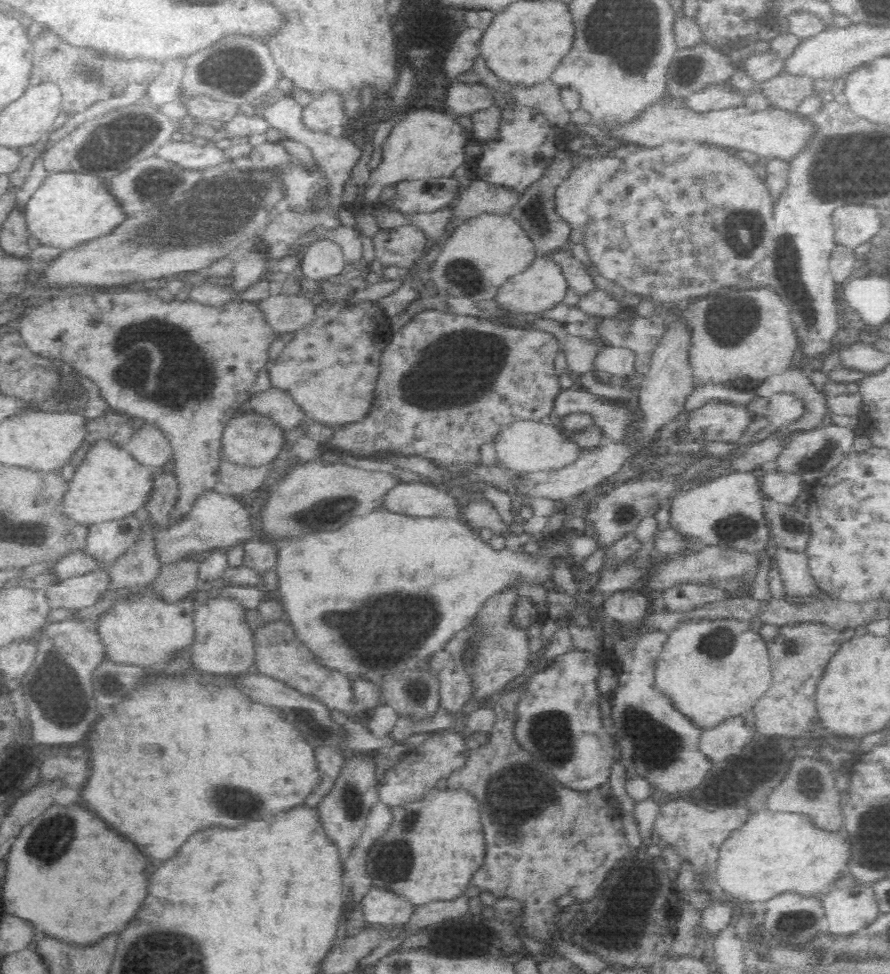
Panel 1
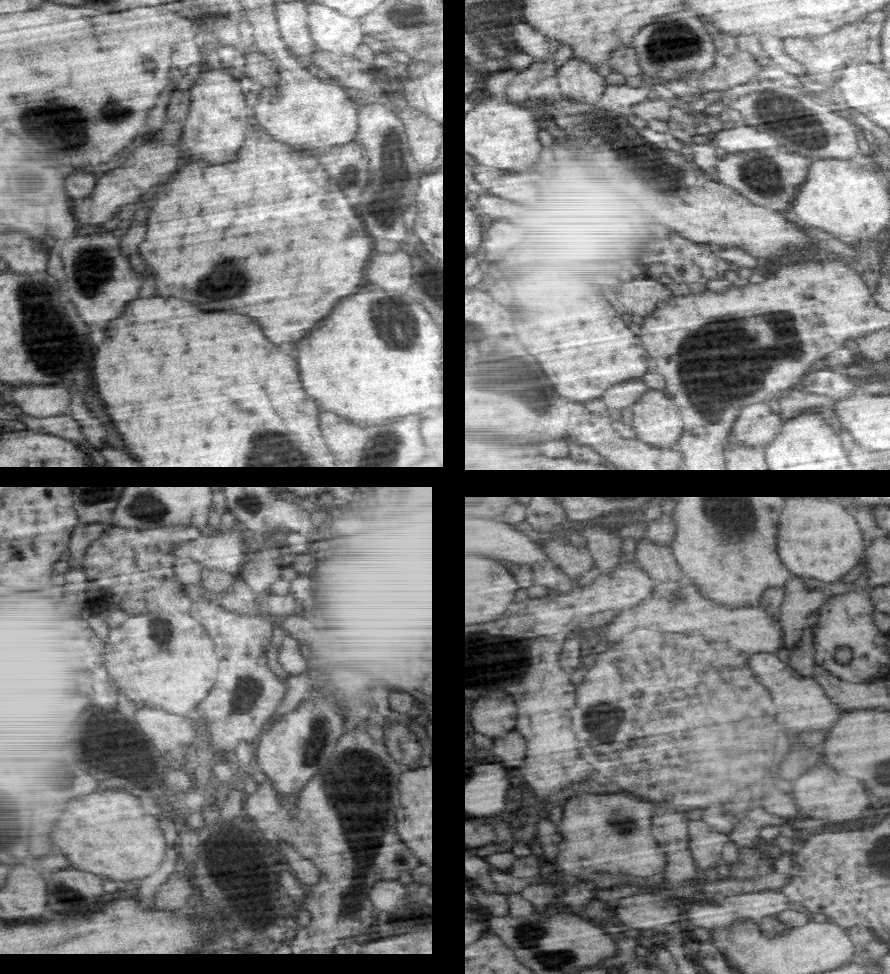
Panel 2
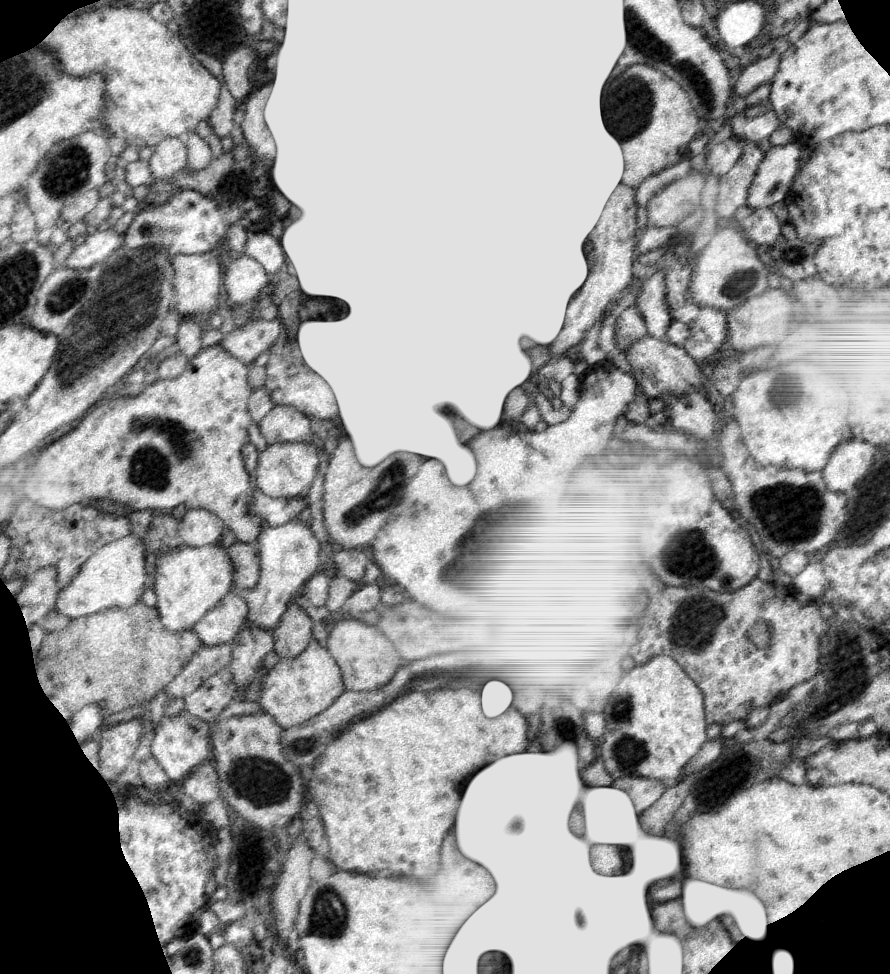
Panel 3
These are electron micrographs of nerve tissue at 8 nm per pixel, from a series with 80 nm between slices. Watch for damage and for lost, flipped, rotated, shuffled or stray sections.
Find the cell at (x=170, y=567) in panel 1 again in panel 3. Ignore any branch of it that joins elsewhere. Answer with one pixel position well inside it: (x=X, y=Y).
(x=294, y=630)

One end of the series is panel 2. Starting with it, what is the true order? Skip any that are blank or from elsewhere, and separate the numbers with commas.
2, 1, 3

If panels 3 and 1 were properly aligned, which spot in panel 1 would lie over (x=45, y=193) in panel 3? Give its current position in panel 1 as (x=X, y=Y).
(x=195, y=81)

